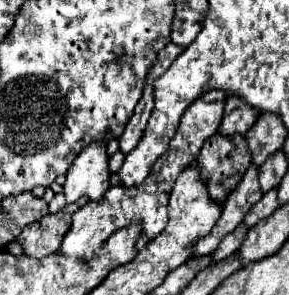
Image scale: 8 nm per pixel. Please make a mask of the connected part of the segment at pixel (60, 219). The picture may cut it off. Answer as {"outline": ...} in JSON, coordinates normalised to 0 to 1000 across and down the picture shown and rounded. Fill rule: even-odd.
{"outline":[[[294,668],[253,695],[225,695],[190,729],[156,729],[142,749],[93,763],[59,803],[59,824],[80,837],[87,864],[142,878],[190,858],[218,817],[218,797],[246,769],[246,729],[273,702],[287,702],[287,688],[294,688]]]}

